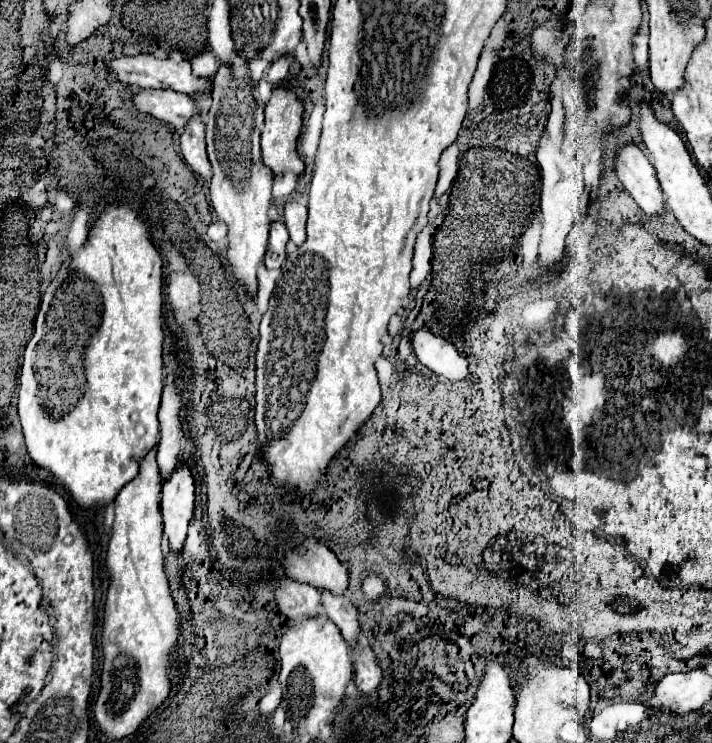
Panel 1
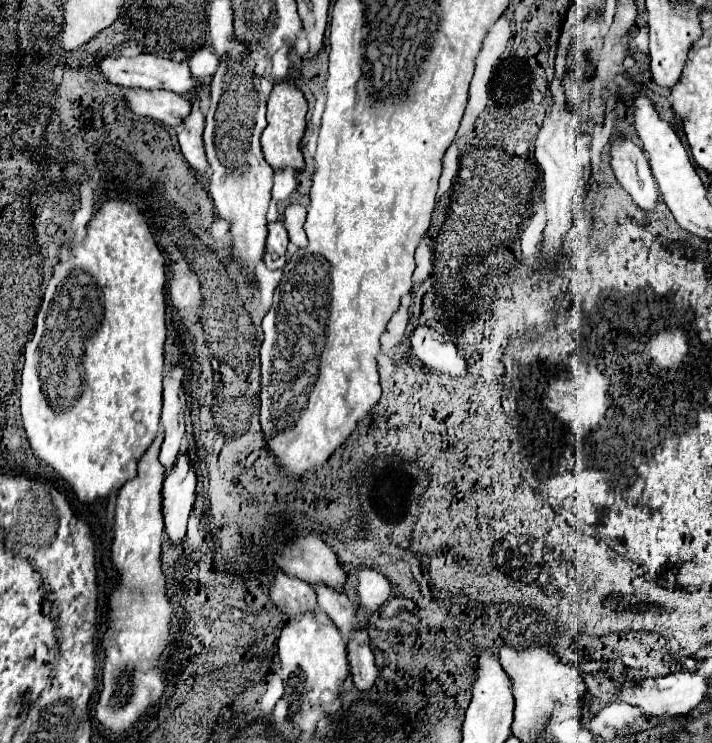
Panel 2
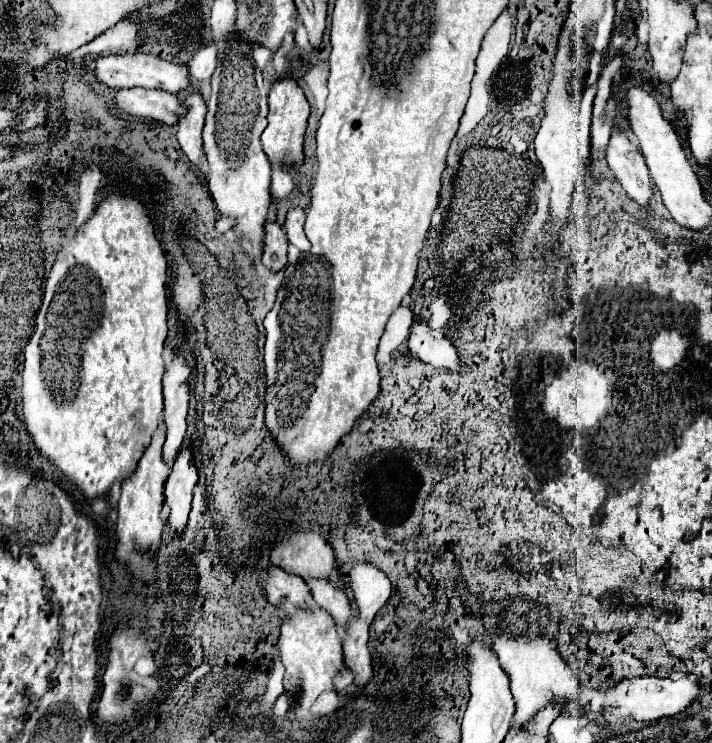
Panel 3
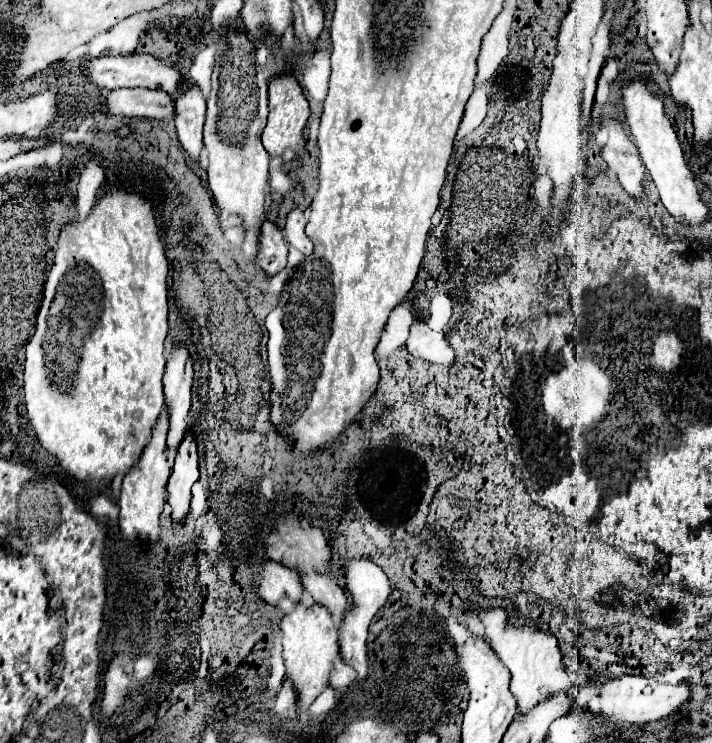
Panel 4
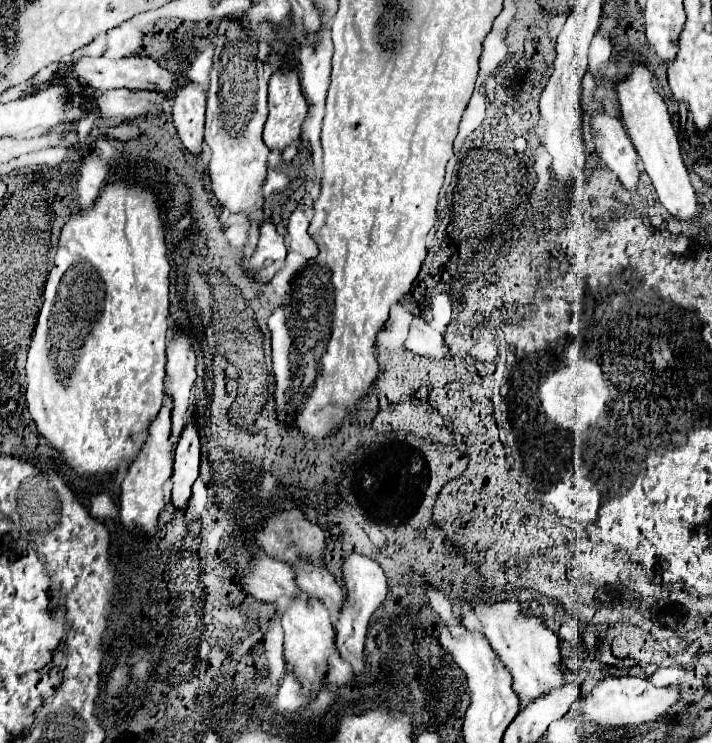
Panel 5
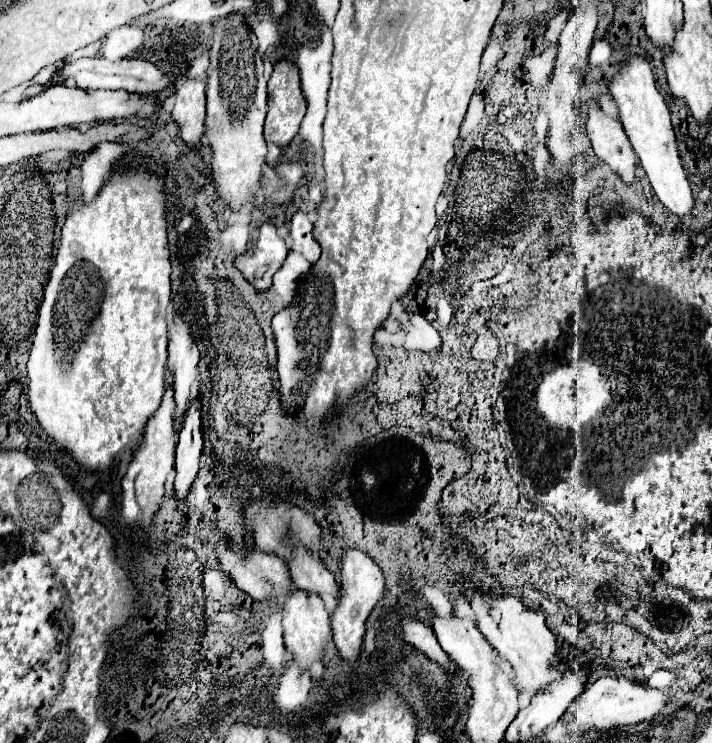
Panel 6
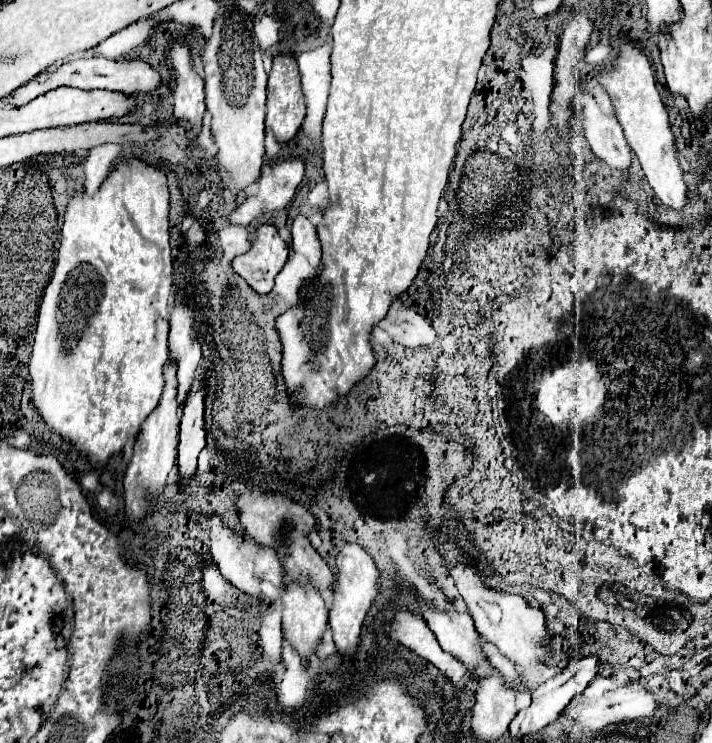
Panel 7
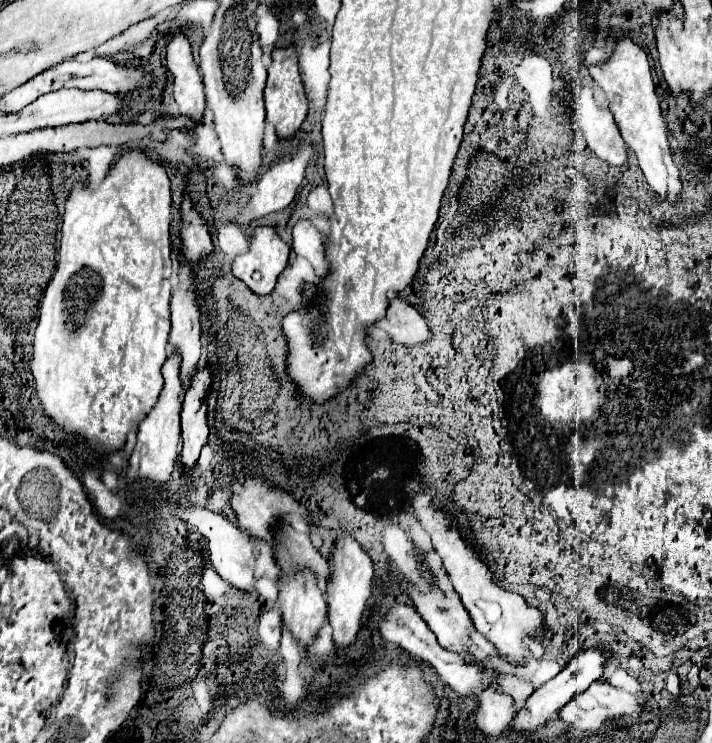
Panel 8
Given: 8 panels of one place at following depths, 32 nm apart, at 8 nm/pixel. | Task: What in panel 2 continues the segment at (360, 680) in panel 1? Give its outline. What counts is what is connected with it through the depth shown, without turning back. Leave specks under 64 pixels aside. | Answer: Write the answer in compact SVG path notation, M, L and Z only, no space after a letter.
M358 628L356 636L352 636L352 640L348 642L348 656L350 656L352 680L356 688L362 692L368 692L376 684L380 670L374 662L374 654L368 646L368 634L364 630Z

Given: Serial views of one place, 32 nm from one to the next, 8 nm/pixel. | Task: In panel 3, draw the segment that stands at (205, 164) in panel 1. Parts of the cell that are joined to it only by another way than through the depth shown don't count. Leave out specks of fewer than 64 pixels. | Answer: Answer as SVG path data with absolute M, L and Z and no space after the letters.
M190 92L184 96L184 104L188 106L188 112L178 120L178 142L192 166L202 168L204 166L204 148L202 148L202 128L204 128L204 116L206 106L198 92Z

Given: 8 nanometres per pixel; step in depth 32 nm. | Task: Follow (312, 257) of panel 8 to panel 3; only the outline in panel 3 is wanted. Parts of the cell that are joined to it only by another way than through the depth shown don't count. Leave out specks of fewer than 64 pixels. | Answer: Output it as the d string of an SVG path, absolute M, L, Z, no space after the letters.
M294 206L286 214L284 230L286 230L290 244L294 244L298 250L308 252L308 238L304 234L304 220L306 220L306 210L300 206Z

